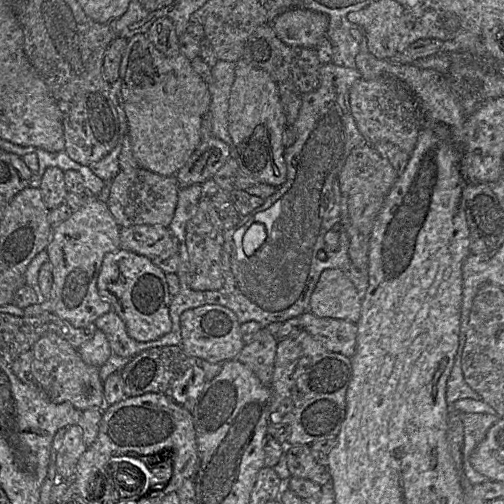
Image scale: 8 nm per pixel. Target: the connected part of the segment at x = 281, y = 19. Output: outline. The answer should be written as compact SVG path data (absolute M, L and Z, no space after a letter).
M298 7L286 11L269 23L272 23L277 37L285 44L302 48L316 48L320 40L327 36L329 17L321 12Z

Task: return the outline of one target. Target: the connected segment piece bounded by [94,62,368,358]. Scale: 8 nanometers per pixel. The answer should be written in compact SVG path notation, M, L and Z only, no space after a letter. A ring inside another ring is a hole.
M332 62L324 63L320 67L320 73L319 73L320 82L319 82L318 87L311 92L301 95L301 106L299 109L298 117L292 126L287 127L287 128L291 128L291 130L295 133L296 139L295 139L295 142L291 146L289 146L288 148L285 148L284 153L283 153L285 163L287 166L286 181L277 188L274 186L265 184L265 183L259 183L255 186L252 186L248 190L248 193L250 193L251 195L260 197L261 199L264 200L264 202L261 207L256 208L250 214L248 214L246 216L238 216L239 222L237 223L237 225L232 227L230 230L224 232L224 245L223 245L222 257L221 257L221 269L222 269L222 275L224 278L224 284L219 290L195 291L195 290L192 290L187 283L186 225L187 225L188 221L196 214L198 204L201 200L201 185L192 185L187 188L178 190L177 206L175 209L174 216L172 218L172 222L170 223L170 225L168 227L170 233L177 240L177 242L179 244L179 248L180 248L180 263L179 263L178 270L176 272L178 279L179 279L179 292L177 295L172 297L170 305L169 305L169 315L170 315L170 319L171 319L171 323L172 323L171 331L157 340L150 341L150 342L138 342L138 341L132 339L127 334L126 326L125 326L123 320L119 317L119 315L116 312L114 312L112 310L106 314L100 316L99 318L97 318L94 321L94 324L97 327L97 329L103 331L104 334L106 335L112 355L116 355L116 356L119 356L122 358L131 358L150 348L180 345L180 343L181 343L181 329L180 329L181 314L186 310L194 309L194 308L201 307L201 306L208 305L208 304L221 305L221 306L224 306L224 307L230 309L231 311L233 311L235 313L239 324L245 323L247 321L256 321L262 327L266 327L271 322L281 322L282 323L287 319L299 317L300 315L302 315L304 312L306 312L308 310L311 294L316 286L316 283L320 277L320 274L326 269L334 268L334 269L341 270L345 274L345 276L348 279L350 279L351 282L354 284L354 286L357 290L358 296L362 300L362 298L365 295L366 289L368 287L368 270L357 269L349 258L349 254L348 254L349 240L347 240L347 236L346 236L344 230L338 230L339 220L341 221L341 213L340 213L339 204L337 204L337 202L334 198L334 192L333 192L333 183L338 178L339 173L340 173L342 167L344 166L345 161L346 161L347 157L349 156L349 154L351 153L351 151L356 147L360 147L360 146L368 144L367 140L364 138L364 136L361 134L360 130L357 127L357 124L352 115L351 106L350 106L350 89L351 89L352 85L354 84L354 82L360 78L362 78L361 73L357 70L357 68L342 67L342 66L338 66ZM332 228L337 229L340 233L339 247L336 251L330 251L329 249L327 249L325 242L324 242L324 235L327 233L328 230L330 230Z

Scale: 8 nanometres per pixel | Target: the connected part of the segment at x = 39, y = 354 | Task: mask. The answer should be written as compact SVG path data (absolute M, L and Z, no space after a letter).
M46 333L32 346L34 382L55 404L70 403L77 410L104 409L103 381L99 368L86 364L78 350L55 333Z

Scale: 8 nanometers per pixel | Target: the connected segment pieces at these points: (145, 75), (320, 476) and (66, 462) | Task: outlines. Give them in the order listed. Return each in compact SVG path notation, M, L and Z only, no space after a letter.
M139 33L134 35L128 40L127 46L125 48L124 54L121 59L119 68L119 78L122 80L122 97L124 100L124 109L127 115L129 131L130 131L130 141L132 146L133 158L135 159L137 165L149 171L152 171L161 176L174 176L177 172L184 166L191 154L198 147L202 141L200 134L200 128L203 117L209 111L209 105L211 101L211 96L208 90L208 85L201 79L201 77L193 70L190 60L187 59L182 54L176 57L167 57L161 52L159 52L152 42L147 38L145 34Z
M308 445L287 446L284 453L291 476L313 481L320 486L330 481L327 467L315 461Z
M78 424L69 426L63 436L61 447L56 455L58 481L71 481L79 458L86 450L83 434Z

